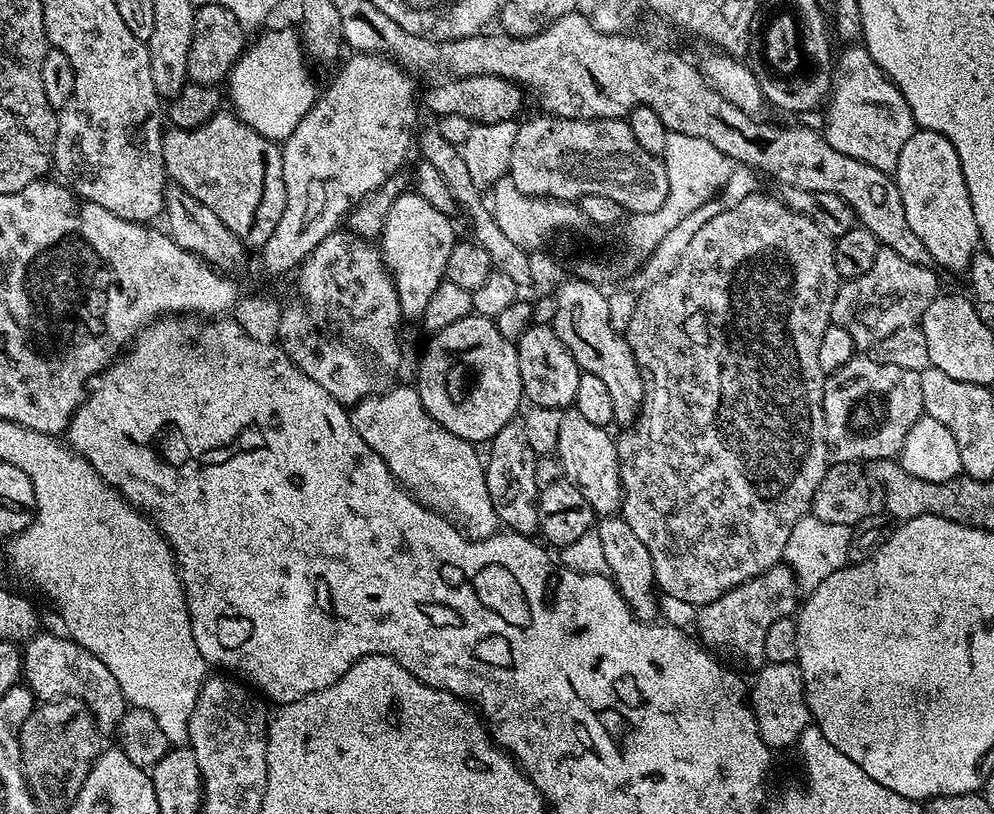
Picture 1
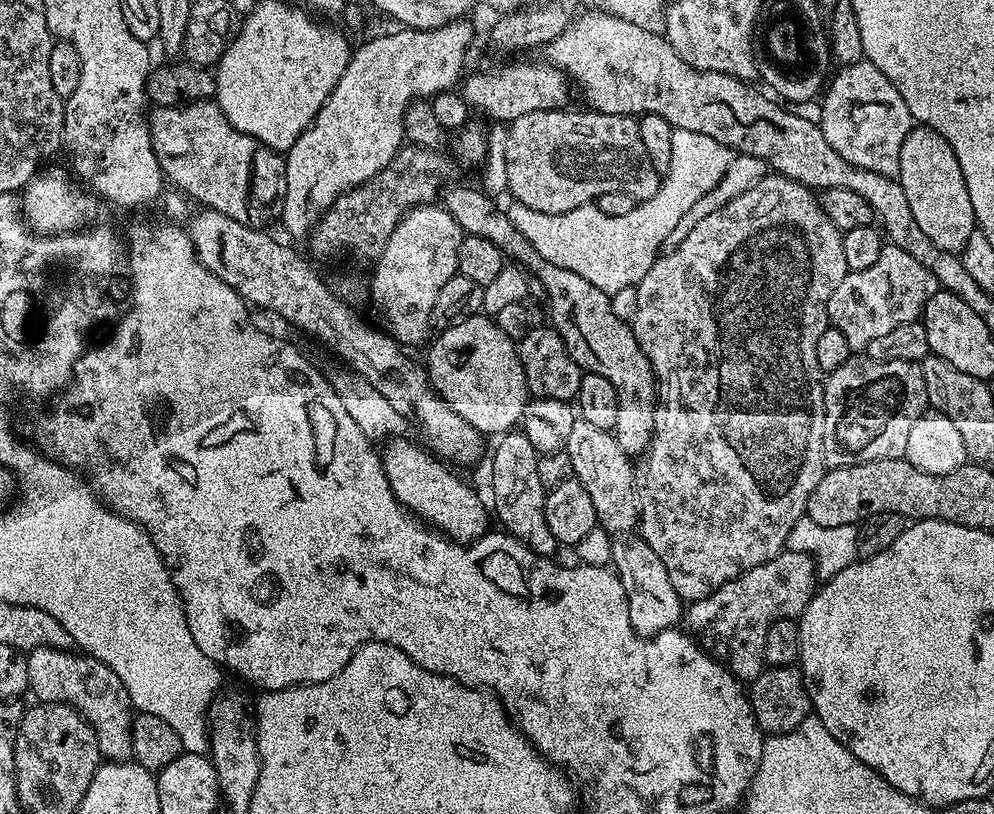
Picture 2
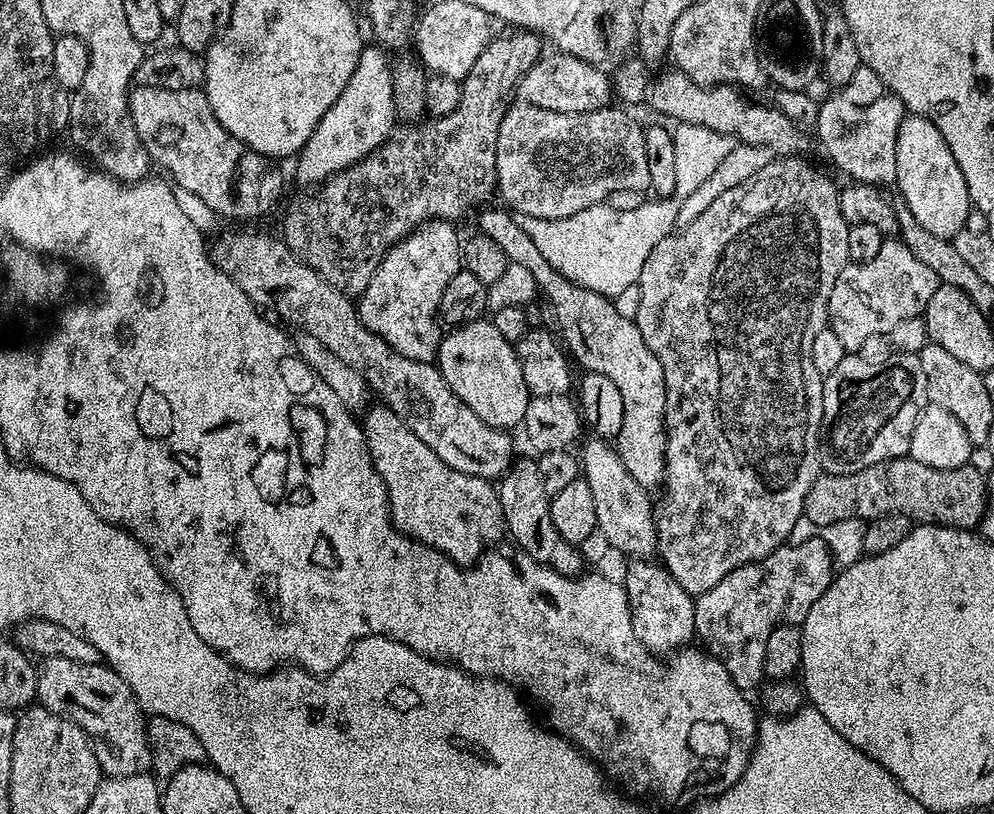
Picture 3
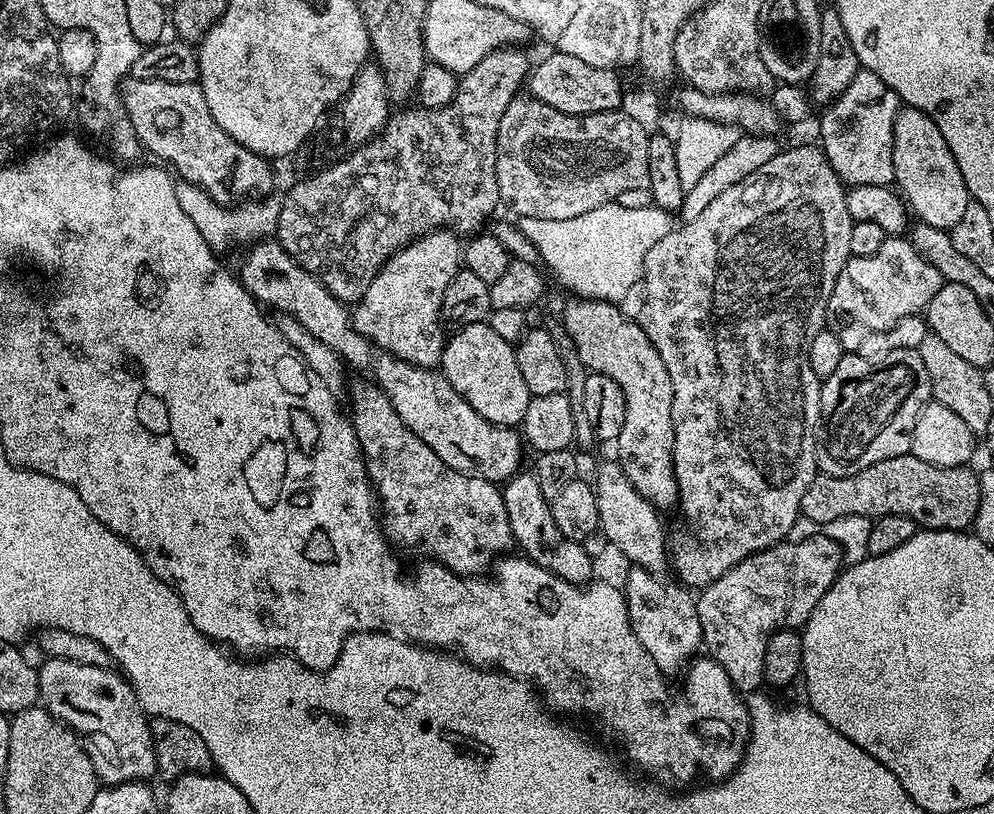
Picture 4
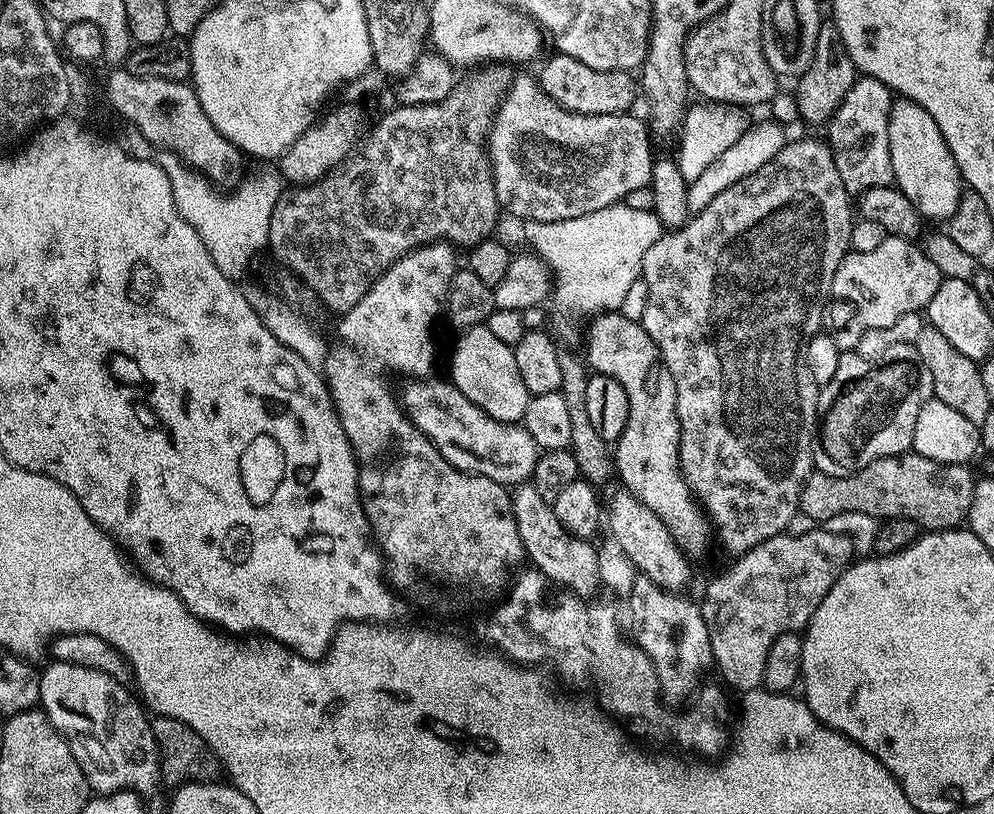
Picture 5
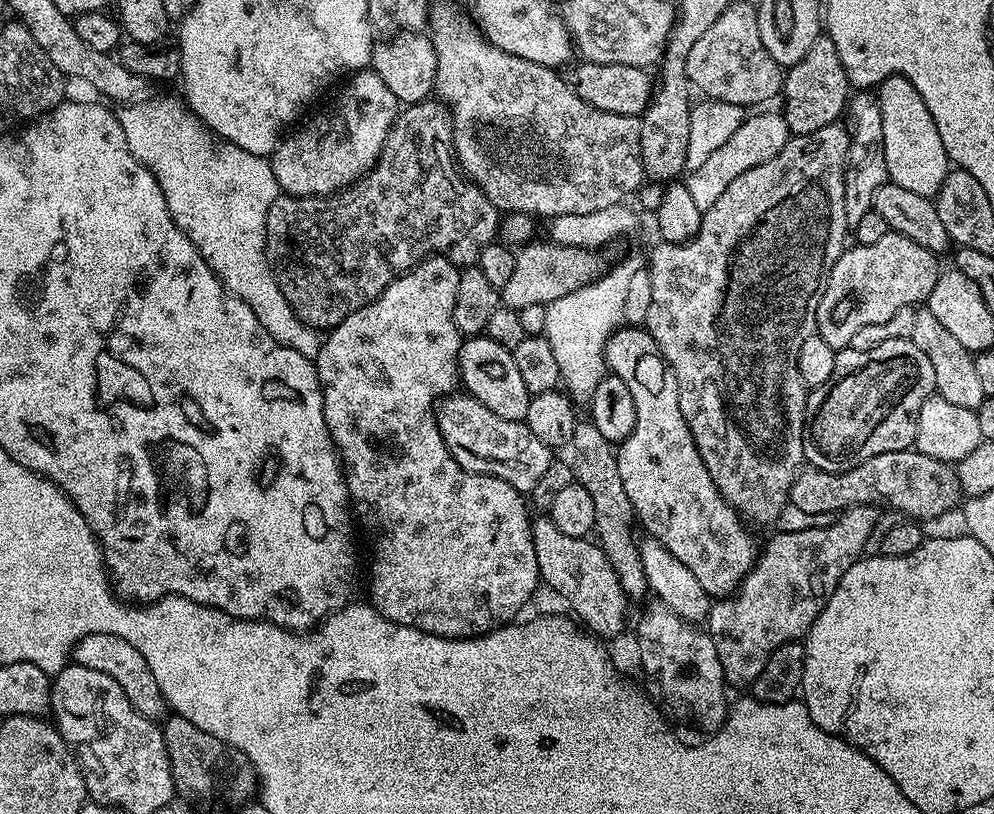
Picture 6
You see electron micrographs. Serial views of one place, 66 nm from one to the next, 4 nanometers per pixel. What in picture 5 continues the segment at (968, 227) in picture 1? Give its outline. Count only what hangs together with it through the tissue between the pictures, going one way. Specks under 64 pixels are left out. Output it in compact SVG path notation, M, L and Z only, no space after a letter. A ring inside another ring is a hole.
M896 98L892 101L888 119L890 134L890 166L895 187L900 189L906 198L915 206L921 217L929 216L932 220L947 221L962 194L960 171L938 130L938 122L918 102Z

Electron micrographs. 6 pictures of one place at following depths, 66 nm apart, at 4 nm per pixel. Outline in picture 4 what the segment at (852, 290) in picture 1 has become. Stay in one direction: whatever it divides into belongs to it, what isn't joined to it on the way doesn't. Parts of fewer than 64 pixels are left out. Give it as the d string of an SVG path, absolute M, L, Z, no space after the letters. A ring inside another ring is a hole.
M885 238L882 246L874 250L874 254L852 256L842 266L842 274L838 274L838 282L834 282L832 296L828 300L828 316L830 317L831 331L842 342L845 350L859 349L862 338L874 330L886 330L898 322L898 318L915 316L927 309L929 302L938 294L941 286L940 275L922 254L912 245L908 238Z

